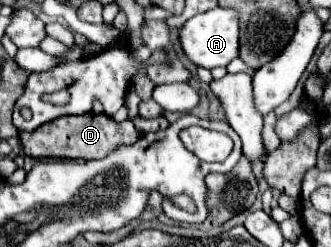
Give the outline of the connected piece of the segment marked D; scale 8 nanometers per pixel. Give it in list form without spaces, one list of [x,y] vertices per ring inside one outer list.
[[[95,113],[59,117],[35,131],[19,133],[25,155],[31,155],[35,159],[57,157],[57,159],[79,159],[79,161],[103,159],[105,155],[109,155],[113,149],[117,149],[121,145],[133,145],[135,141],[139,141],[139,137],[141,137],[141,133],[135,129],[133,121],[127,119],[123,123],[115,123],[107,115],[95,115]]]

